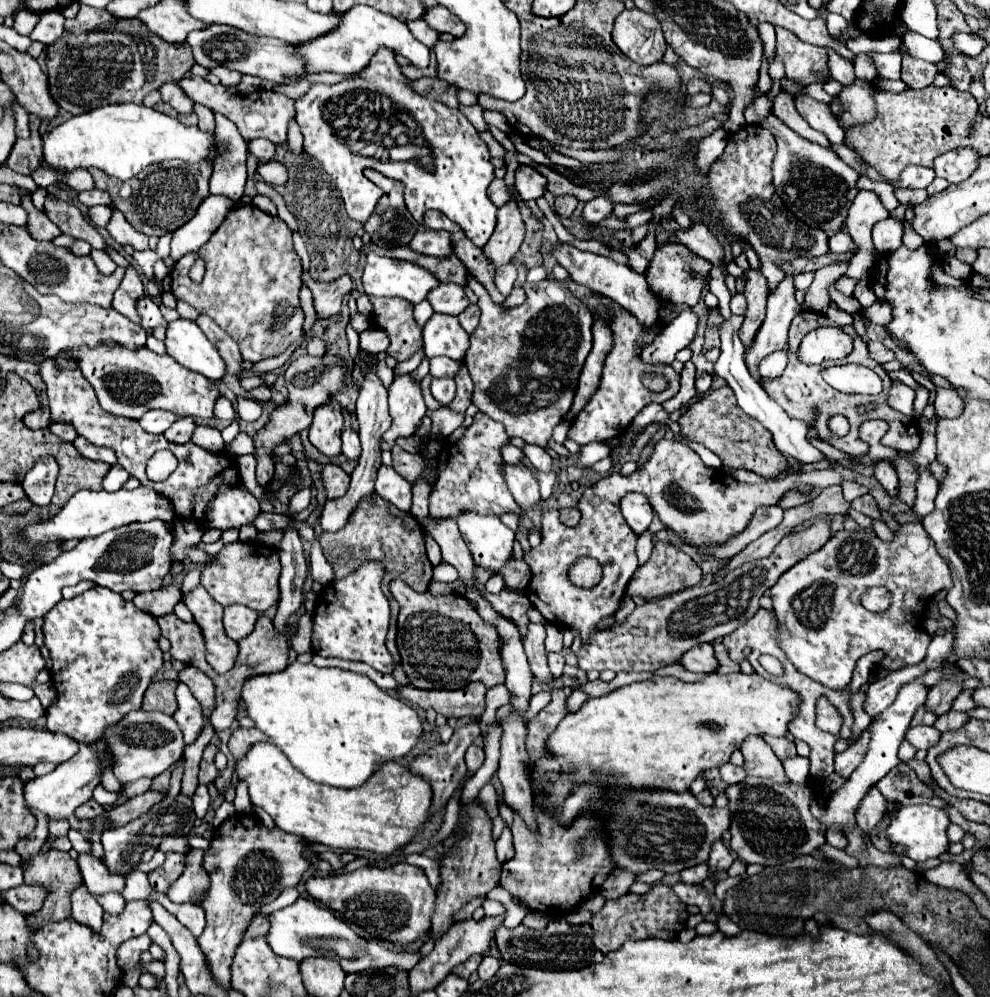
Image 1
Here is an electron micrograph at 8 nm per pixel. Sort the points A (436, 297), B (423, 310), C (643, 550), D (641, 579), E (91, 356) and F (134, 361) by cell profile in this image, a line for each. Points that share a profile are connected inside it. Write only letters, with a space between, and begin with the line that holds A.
A
B
C
D
E F

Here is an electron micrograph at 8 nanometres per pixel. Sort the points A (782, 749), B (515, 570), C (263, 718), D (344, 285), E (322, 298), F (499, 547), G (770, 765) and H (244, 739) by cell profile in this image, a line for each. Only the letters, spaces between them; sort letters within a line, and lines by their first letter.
A
B
C
D E
F
G
H

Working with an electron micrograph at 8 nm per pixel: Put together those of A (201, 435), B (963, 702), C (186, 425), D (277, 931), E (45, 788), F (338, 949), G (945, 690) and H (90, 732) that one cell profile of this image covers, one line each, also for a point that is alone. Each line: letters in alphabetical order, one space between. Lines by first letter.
A
B
C
D F
E
G
H

